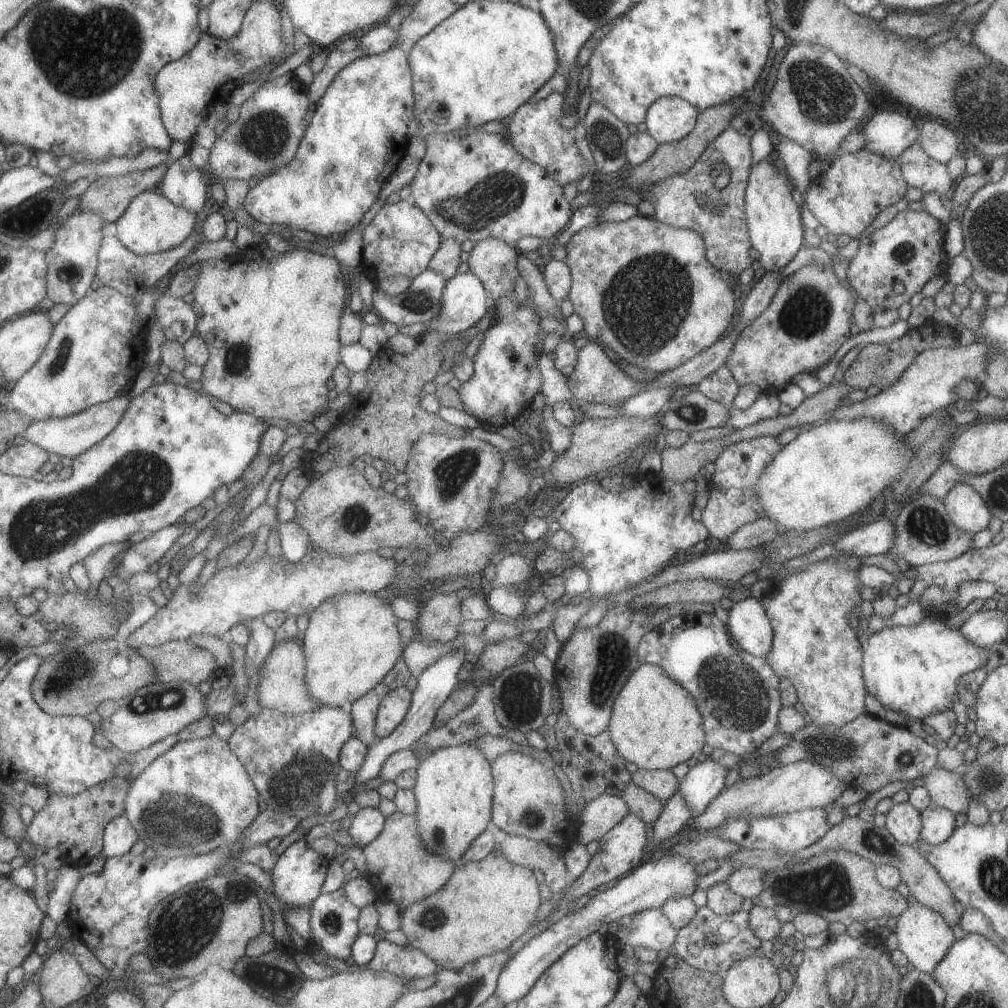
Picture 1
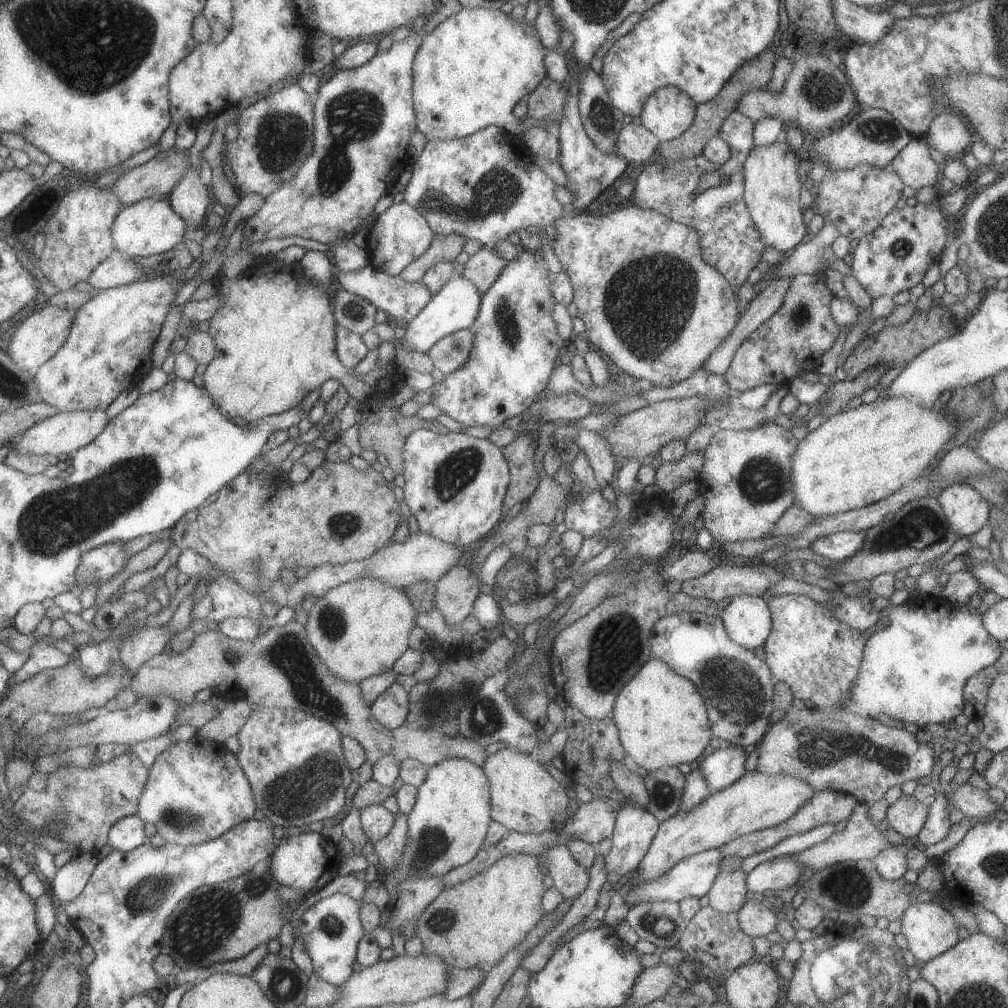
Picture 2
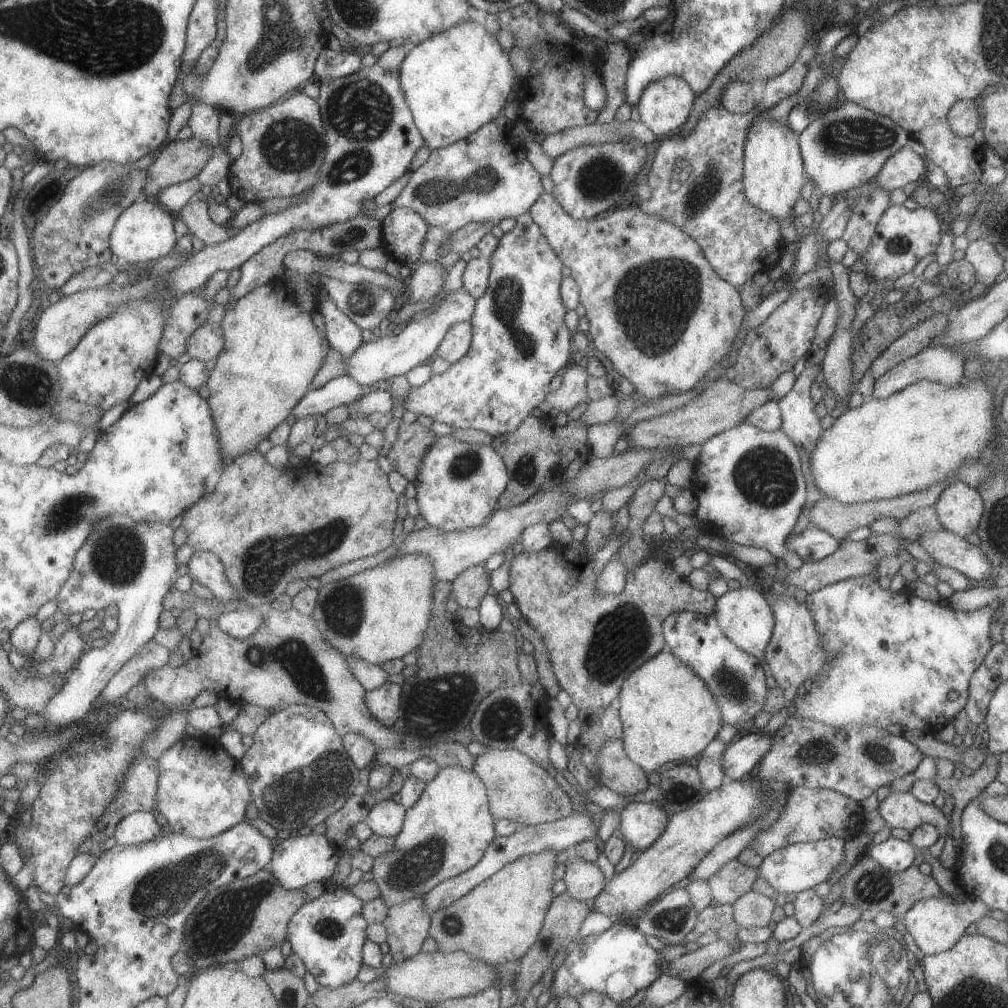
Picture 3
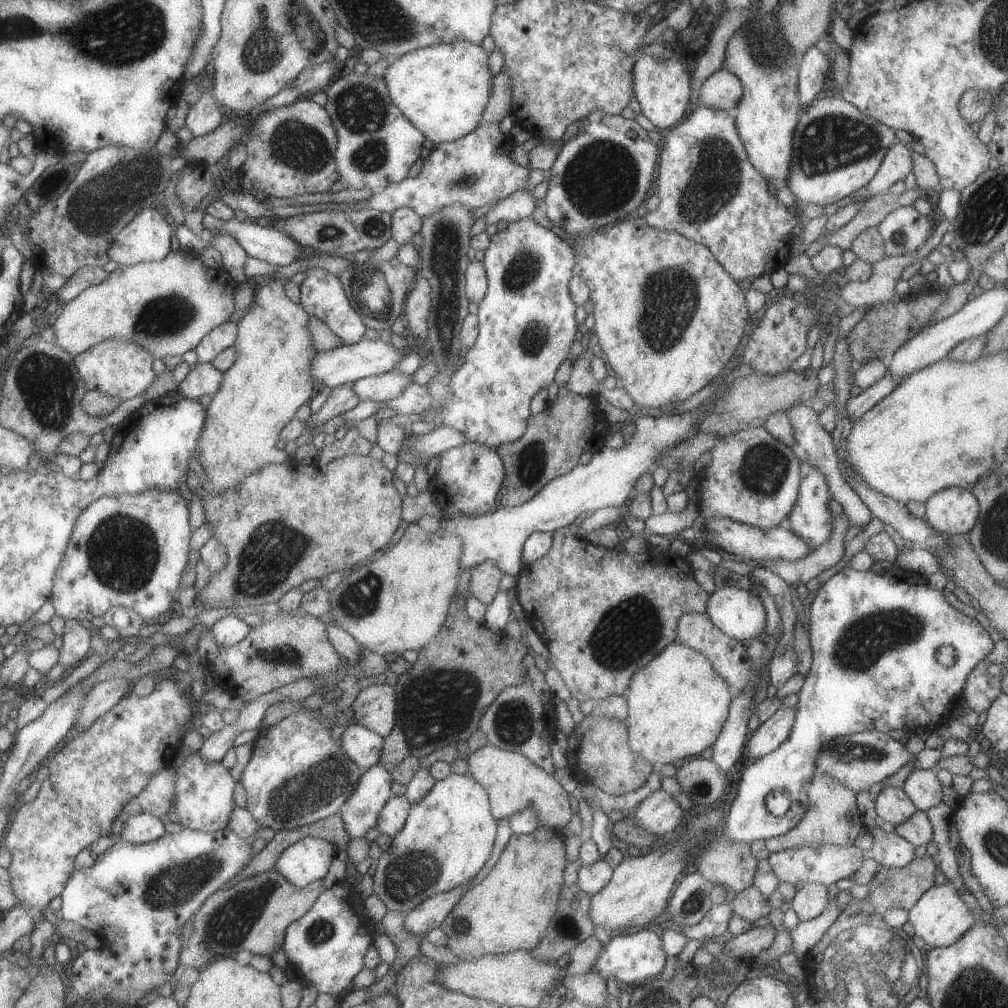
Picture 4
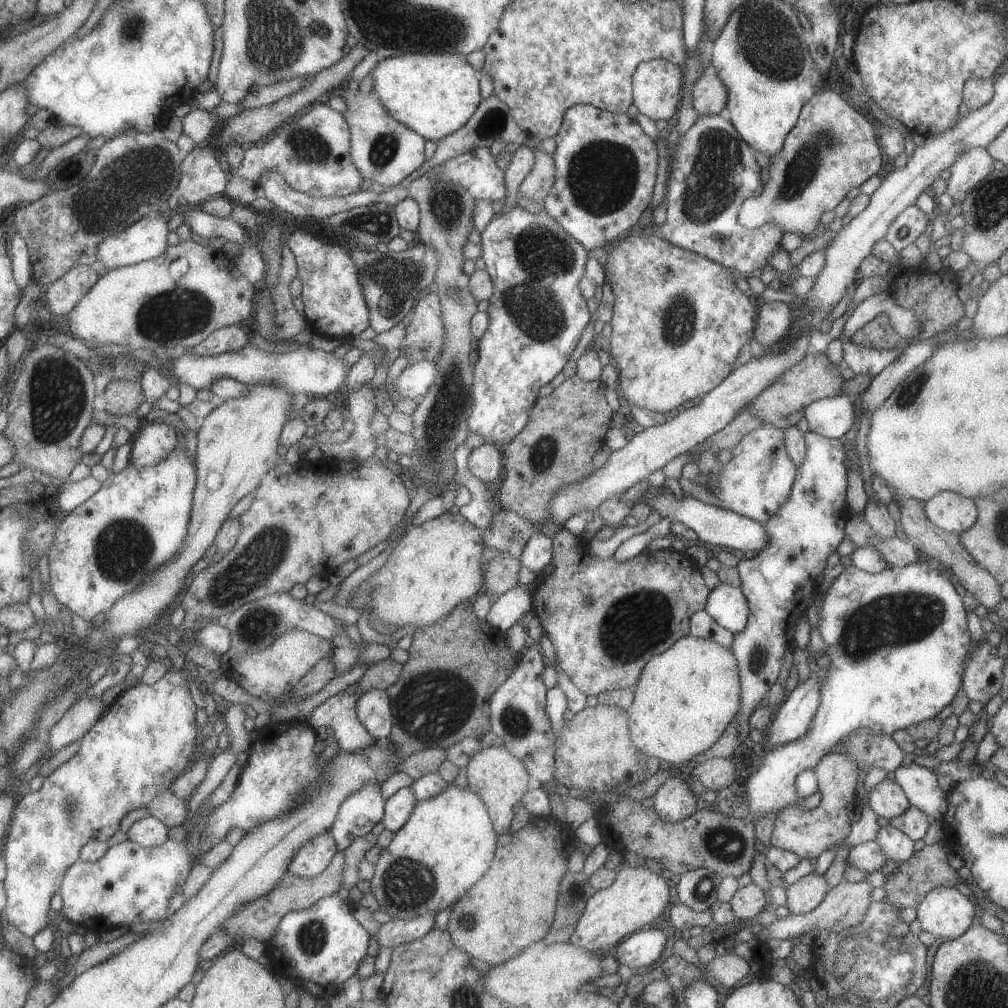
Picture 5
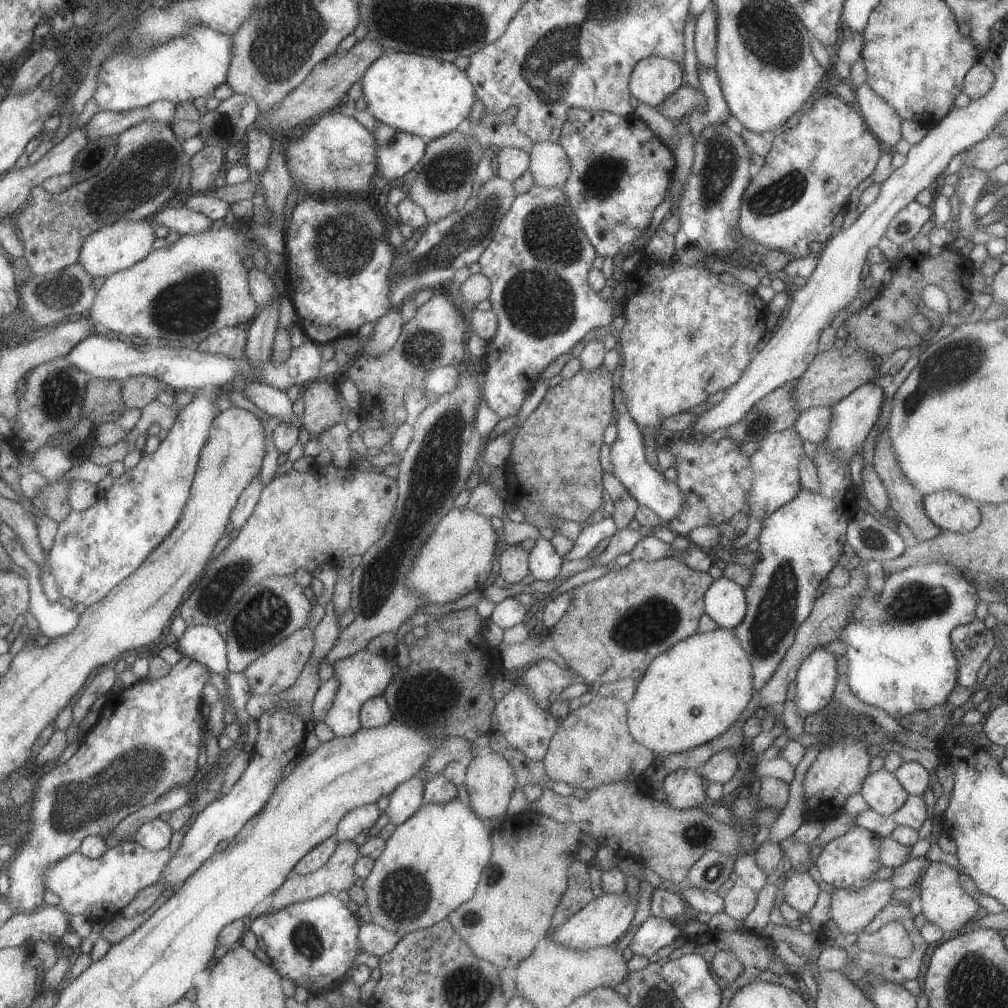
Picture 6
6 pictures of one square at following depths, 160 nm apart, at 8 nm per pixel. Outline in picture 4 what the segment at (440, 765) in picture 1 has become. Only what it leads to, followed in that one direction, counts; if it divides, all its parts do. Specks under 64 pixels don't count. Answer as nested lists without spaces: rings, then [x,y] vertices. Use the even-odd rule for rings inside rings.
[[[451,773],[443,780],[435,781],[421,800],[410,804],[404,827],[392,838],[389,852],[376,860],[372,875],[374,895],[388,911],[405,914],[430,896],[471,881],[491,854],[495,821],[490,813],[488,794],[469,774],[461,776]]]

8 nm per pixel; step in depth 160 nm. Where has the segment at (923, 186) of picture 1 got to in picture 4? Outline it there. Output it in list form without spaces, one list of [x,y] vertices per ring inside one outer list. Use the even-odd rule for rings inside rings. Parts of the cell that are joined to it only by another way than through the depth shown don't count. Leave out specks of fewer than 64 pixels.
[[[900,141],[891,143],[885,151],[879,170],[859,193],[859,200],[863,201],[874,194],[887,191],[897,180],[903,180],[904,176],[911,171],[912,160],[909,145]]]

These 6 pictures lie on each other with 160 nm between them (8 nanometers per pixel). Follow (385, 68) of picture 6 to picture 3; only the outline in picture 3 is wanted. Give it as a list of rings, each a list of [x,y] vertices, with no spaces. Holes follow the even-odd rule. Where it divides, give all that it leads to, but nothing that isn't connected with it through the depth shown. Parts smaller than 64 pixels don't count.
[[[465,21],[445,32],[437,33],[416,44],[405,55],[398,68],[398,81],[412,119],[424,140],[424,146],[438,149],[475,132],[482,124],[501,114],[506,96],[515,88],[515,78],[508,53],[501,50],[495,35],[489,35],[481,24]]]

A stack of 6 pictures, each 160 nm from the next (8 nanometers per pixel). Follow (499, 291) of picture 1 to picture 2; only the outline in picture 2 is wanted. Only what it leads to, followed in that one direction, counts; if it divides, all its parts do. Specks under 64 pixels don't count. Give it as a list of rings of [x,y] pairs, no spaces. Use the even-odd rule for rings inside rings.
[[[481,247],[473,255],[469,255],[463,265],[462,277],[466,278],[482,295],[497,278],[504,260],[491,249]]]

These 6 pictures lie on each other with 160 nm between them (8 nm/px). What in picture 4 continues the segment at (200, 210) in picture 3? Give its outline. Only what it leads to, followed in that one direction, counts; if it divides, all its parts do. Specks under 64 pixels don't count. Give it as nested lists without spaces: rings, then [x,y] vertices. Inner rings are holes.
[[[216,235],[207,238],[210,246],[213,246],[220,252],[221,264],[227,271],[227,274],[237,283],[247,282],[248,277],[243,272],[245,258],[248,254],[237,244],[237,241],[229,235]]]

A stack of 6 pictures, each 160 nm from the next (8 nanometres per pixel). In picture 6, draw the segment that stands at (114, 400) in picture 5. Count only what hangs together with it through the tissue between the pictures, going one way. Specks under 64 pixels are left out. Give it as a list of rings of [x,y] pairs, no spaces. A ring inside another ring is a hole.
[[[137,375],[123,380],[122,399],[127,409],[142,409],[159,392],[159,382],[152,376]]]

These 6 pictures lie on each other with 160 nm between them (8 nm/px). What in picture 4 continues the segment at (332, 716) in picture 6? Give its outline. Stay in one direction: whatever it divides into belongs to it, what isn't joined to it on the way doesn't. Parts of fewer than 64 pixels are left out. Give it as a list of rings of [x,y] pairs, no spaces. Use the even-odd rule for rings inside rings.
[[[355,722],[345,727],[339,738],[343,752],[354,766],[361,768],[369,768],[378,762],[382,742],[382,736]]]

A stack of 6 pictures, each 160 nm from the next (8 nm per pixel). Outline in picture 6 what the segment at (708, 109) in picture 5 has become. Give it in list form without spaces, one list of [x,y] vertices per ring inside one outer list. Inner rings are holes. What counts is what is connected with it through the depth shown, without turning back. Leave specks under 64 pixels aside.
[[[682,84],[659,104],[656,104],[656,109],[666,119],[678,118],[684,120],[697,106],[706,107],[704,96],[701,96],[699,92],[695,92],[692,87]]]

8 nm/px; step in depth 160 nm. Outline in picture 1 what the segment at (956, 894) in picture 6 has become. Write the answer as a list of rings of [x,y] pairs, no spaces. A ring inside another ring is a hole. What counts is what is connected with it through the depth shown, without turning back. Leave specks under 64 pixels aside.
[[[914,903],[897,917],[897,925],[893,933],[898,942],[898,950],[905,956],[910,968],[921,973],[932,975],[933,969],[942,960],[951,944],[955,941],[951,928],[937,912]]]

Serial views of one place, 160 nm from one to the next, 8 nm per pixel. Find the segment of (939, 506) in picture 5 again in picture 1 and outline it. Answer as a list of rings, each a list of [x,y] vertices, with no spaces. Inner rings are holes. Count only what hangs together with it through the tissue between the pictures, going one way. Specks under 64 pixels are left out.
[[[957,482],[942,502],[950,522],[958,530],[974,534],[988,528],[992,515],[981,496],[971,486]]]

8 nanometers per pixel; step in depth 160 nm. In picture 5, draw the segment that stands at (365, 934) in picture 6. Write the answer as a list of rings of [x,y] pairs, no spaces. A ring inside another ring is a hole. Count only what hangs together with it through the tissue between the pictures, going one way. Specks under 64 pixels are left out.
[[[427,912],[421,916],[409,918],[409,920],[392,919],[377,928],[374,935],[375,940],[377,940],[379,947],[391,948],[417,940],[417,938],[425,936],[434,927],[434,917],[433,914]]]

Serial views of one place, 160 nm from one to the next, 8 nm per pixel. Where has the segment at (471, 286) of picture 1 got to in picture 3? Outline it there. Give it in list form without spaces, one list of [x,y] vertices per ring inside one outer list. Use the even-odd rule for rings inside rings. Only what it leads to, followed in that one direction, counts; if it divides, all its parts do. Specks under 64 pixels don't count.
[[[459,290],[447,294],[446,299],[431,313],[421,319],[406,322],[403,330],[397,335],[382,334],[370,341],[362,343],[352,355],[342,358],[346,374],[361,386],[373,385],[377,380],[404,375],[418,364],[435,357],[435,352],[446,330],[454,323],[469,321],[474,309],[474,298],[465,291]]]

